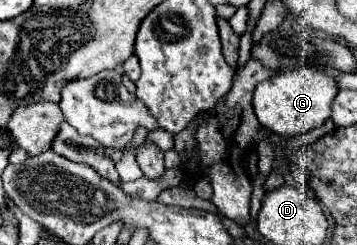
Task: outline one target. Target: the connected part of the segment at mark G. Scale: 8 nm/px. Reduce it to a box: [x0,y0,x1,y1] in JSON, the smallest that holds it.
[253,69,339,137]

